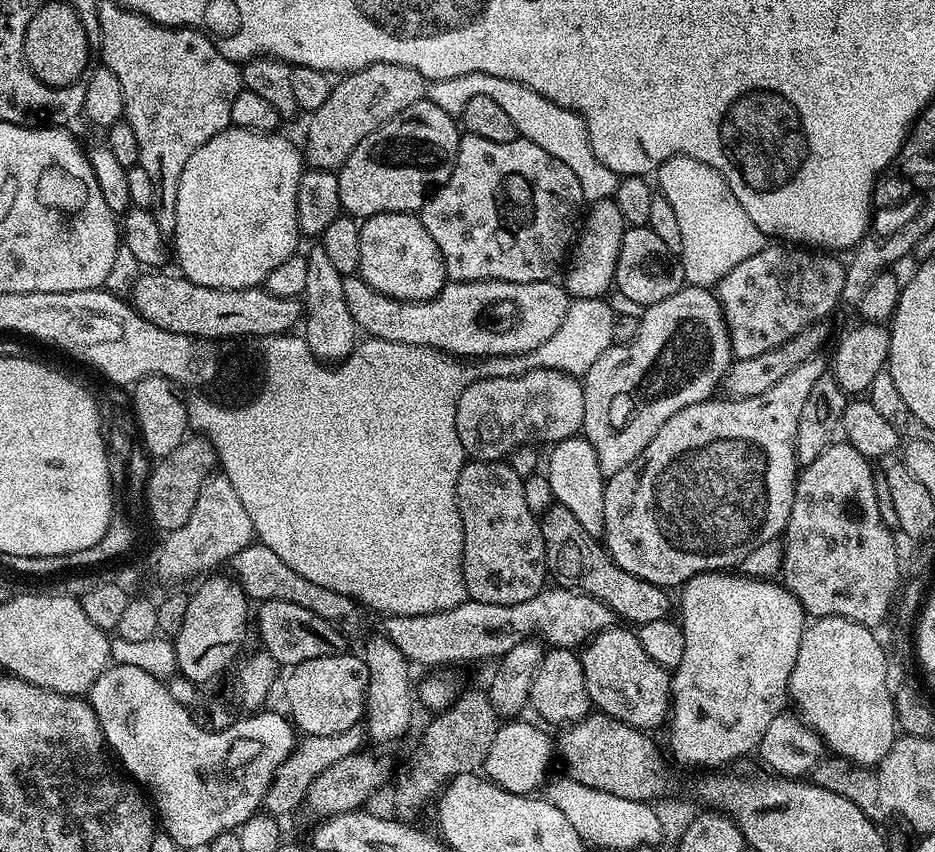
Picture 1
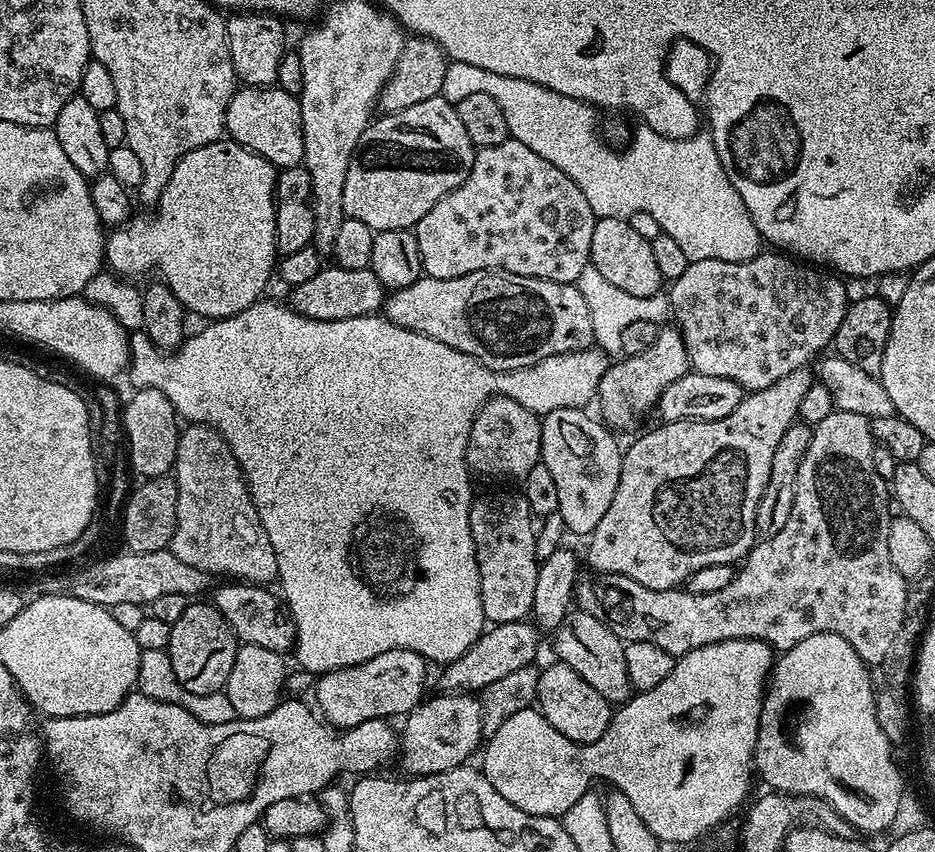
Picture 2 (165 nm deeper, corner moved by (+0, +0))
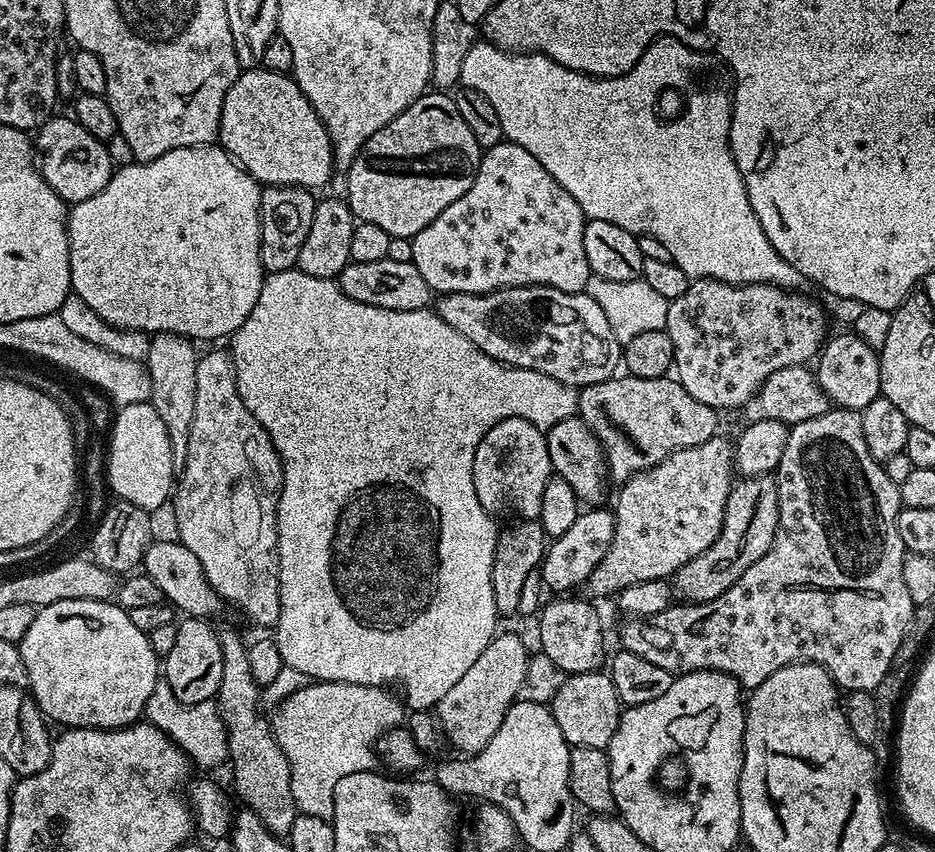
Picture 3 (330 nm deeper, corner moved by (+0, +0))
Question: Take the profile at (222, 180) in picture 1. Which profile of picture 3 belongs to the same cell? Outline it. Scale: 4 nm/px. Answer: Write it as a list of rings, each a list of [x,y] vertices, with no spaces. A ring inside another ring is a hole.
[[[213,142],[202,146],[182,146],[178,150],[170,150],[153,160],[121,164],[113,171],[110,182],[102,186],[94,198],[86,198],[86,202],[78,202],[68,209],[68,250],[70,252],[70,282],[72,292],[98,318],[110,322],[115,328],[125,328],[135,332],[155,334],[169,332],[185,336],[187,340],[220,340],[231,337],[233,332],[250,318],[250,310],[254,310],[254,302],[258,302],[258,294],[262,290],[265,278],[264,267],[260,261],[260,189],[261,185],[246,169],[233,160],[225,148]]]

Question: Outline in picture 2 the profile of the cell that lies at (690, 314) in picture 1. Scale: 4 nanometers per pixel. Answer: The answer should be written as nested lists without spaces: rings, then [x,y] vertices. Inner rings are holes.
[[[675,326],[661,327],[658,338],[654,338],[654,346],[642,350],[642,354],[624,356],[609,363],[606,374],[602,374],[598,405],[603,423],[612,430],[634,427],[643,418],[647,408],[655,409],[659,405],[662,390],[666,390],[670,382],[678,382],[678,378],[682,378],[689,370],[684,333]]]

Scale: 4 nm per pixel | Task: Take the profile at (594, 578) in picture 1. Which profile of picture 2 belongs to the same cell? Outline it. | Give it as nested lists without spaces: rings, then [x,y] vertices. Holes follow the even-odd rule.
[[[833,410],[822,422],[818,422],[812,428],[812,441],[810,450],[802,458],[798,466],[798,482],[794,490],[794,506],[790,510],[790,518],[786,518],[786,526],[778,530],[778,534],[761,539],[752,545],[746,559],[743,561],[744,569],[737,571],[733,575],[728,586],[717,590],[714,593],[693,593],[689,590],[680,588],[667,588],[666,590],[650,590],[650,586],[642,586],[642,582],[634,582],[634,578],[626,578],[622,574],[610,574],[601,572],[599,574],[589,574],[584,580],[581,579],[574,589],[574,600],[578,605],[579,611],[586,614],[594,614],[598,622],[602,622],[616,637],[625,642],[654,642],[654,646],[662,646],[677,658],[685,656],[690,650],[698,650],[702,646],[710,646],[714,642],[723,640],[737,640],[746,638],[747,640],[764,640],[773,650],[783,650],[798,646],[802,638],[810,638],[810,634],[819,632],[829,632],[838,634],[858,650],[858,654],[869,666],[878,666],[886,658],[886,653],[890,651],[890,646],[894,638],[898,638],[898,630],[904,621],[904,611],[908,605],[909,581],[904,579],[898,570],[894,570],[894,562],[890,562],[890,546],[888,545],[888,521],[890,511],[890,488],[889,485],[878,476],[878,471],[874,470],[872,455],[872,425],[869,417],[862,414],[850,414],[849,412],[838,412]]]

